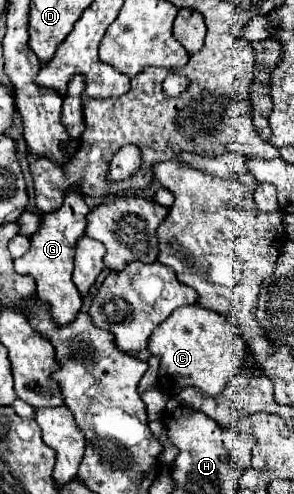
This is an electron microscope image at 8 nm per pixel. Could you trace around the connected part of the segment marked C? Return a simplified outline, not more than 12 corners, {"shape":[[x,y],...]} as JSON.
{"shape":[[178,307],[150,337],[160,387],[208,397],[242,373],[230,321]]}

